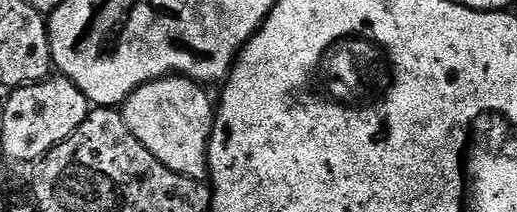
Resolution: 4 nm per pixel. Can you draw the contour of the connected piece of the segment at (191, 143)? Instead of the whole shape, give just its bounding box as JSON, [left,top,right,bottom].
[121,75,216,181]

